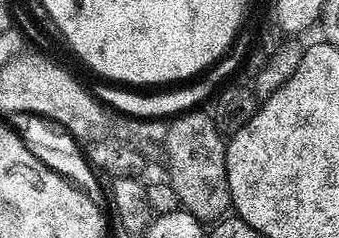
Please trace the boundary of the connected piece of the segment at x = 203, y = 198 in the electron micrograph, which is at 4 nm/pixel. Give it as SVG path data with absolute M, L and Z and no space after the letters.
M191 110L175 117L177 123L171 128L169 141L171 171L179 205L197 220L217 222L232 208L226 181L227 141L214 124L213 115L202 111L206 110Z

